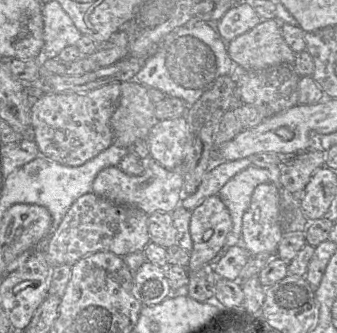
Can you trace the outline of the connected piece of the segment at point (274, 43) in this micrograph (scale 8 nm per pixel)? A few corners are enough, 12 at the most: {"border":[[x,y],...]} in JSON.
{"border":[[277,19],[227,42],[245,70],[293,65]]}

